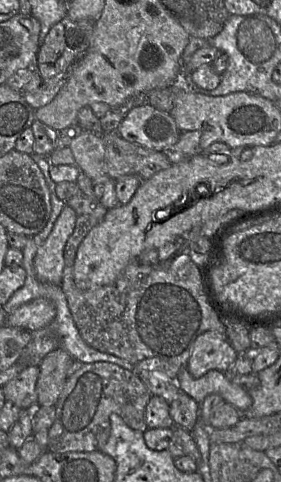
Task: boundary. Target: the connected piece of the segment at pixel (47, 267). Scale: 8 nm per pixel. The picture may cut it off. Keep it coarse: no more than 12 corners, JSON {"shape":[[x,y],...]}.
{"shape":[[66,204],[50,235],[38,247],[35,274],[61,285],[64,249],[76,213]]}

